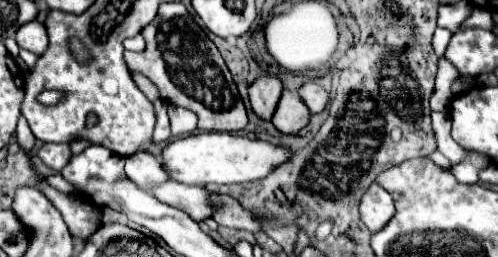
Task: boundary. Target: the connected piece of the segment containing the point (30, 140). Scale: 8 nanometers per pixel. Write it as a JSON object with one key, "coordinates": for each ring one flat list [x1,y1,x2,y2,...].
{"coordinates":[[20,118,20,120,18,120,16,137,18,144,20,144,20,148,22,148,22,150,26,152,26,156,30,158,30,152,32,152,32,148,34,148,36,138,34,138,34,134,30,132,30,126,26,124,26,120,24,120,24,118]]}

